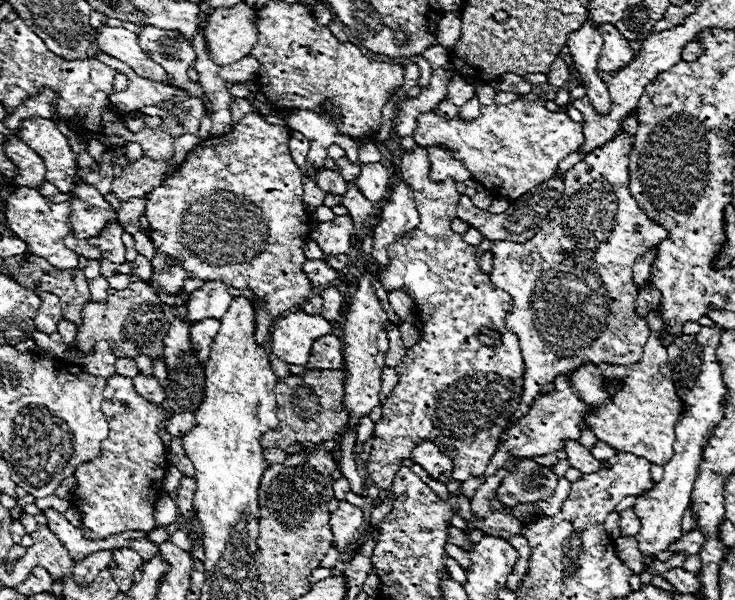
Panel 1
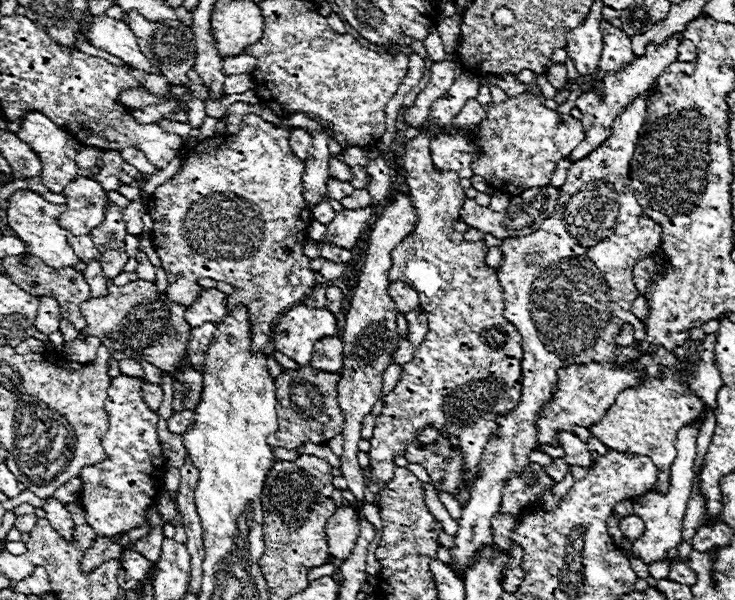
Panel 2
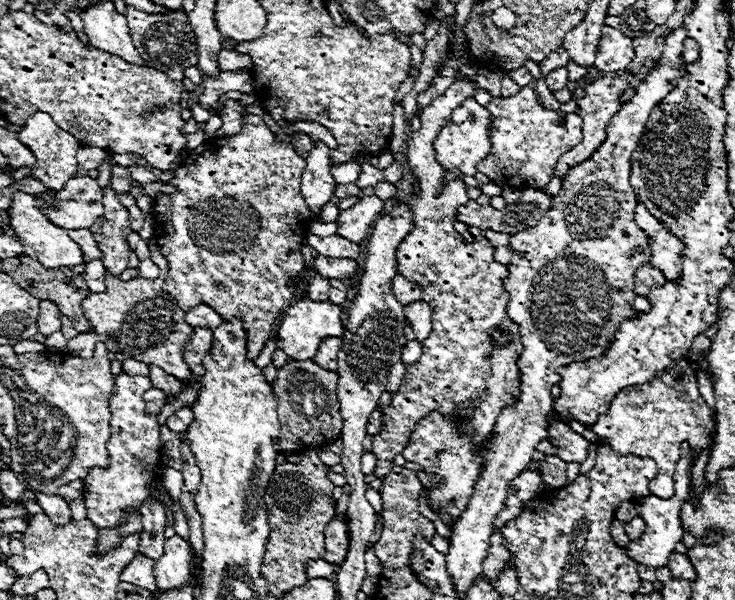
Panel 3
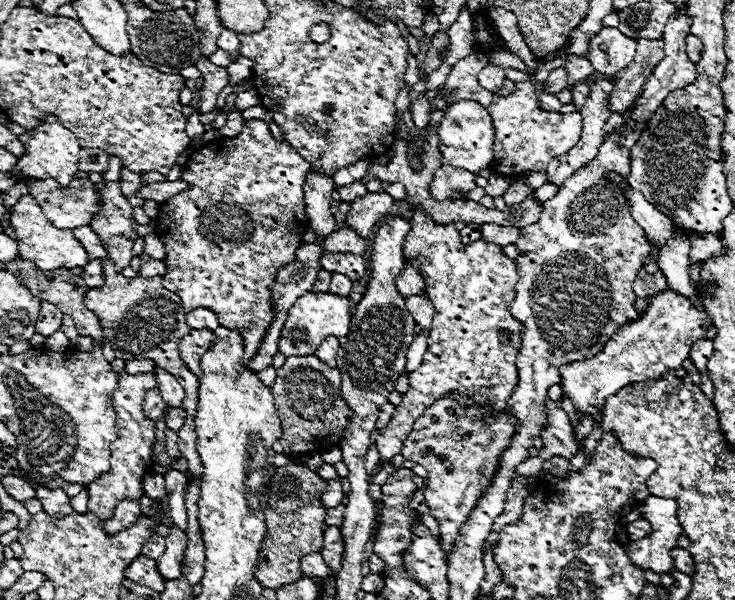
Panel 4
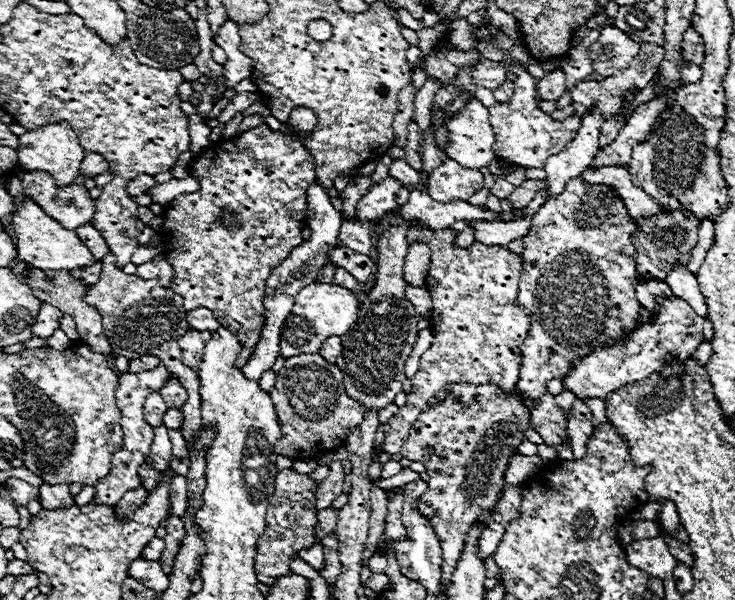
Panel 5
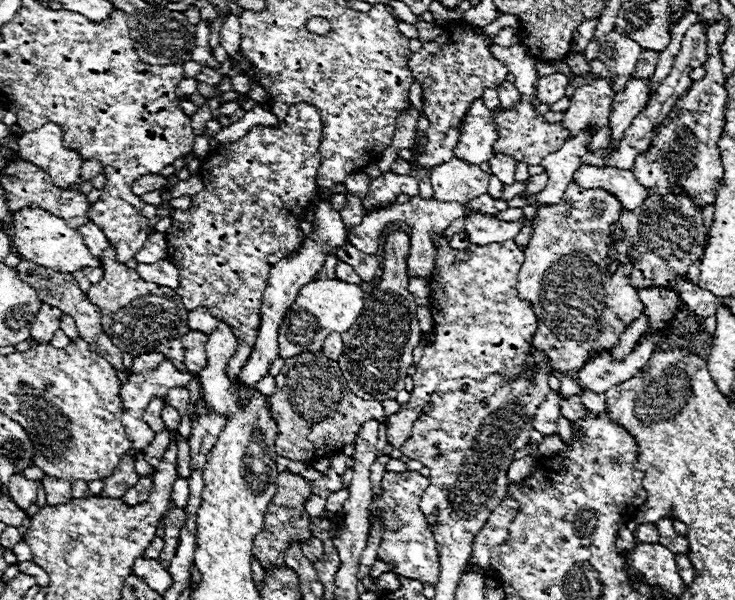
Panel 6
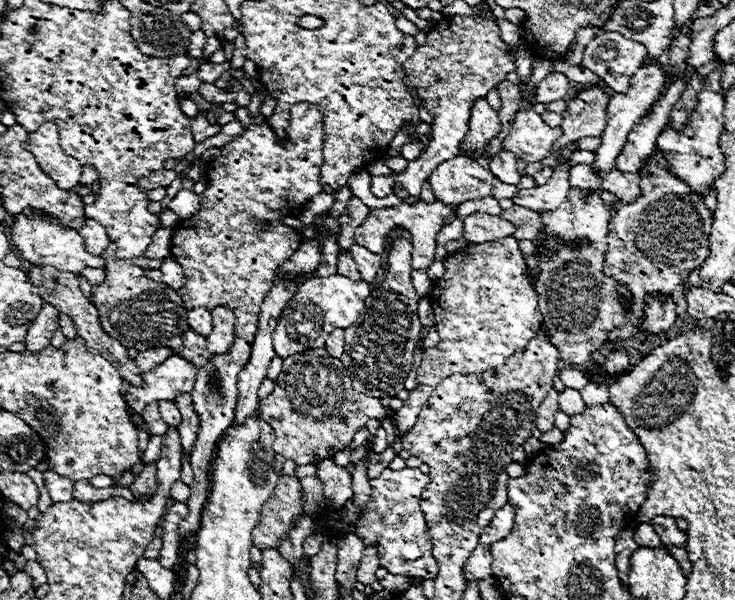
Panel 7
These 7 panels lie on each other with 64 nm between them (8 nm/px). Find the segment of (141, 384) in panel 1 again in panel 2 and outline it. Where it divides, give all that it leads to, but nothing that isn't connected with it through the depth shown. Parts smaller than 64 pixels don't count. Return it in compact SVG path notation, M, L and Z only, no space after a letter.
M144 380L144 384L142 384L144 388L142 388L142 396L144 396L144 402L152 408L152 410L158 410L160 408L160 402L162 402L162 398L164 398L164 392L162 392L162 388L158 386L158 384L152 384L152 382L146 382Z

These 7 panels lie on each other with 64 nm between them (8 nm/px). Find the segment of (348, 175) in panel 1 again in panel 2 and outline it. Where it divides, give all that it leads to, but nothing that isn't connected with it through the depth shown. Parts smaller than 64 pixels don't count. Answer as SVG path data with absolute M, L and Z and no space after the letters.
M350 166L350 172L352 172L352 178L348 180L355 189L363 189L370 181L370 176L366 174L366 168L364 166Z

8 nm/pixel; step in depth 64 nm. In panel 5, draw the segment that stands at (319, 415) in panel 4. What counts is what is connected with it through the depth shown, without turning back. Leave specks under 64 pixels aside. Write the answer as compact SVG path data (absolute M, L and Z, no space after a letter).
M304 354L304 356L292 356L292 358L288 358L286 364L284 364L284 368L282 368L282 370L278 372L278 376L276 376L276 386L274 386L274 388L278 390L278 392L274 392L274 394L280 394L280 396L288 398L288 400L274 400L274 404L276 404L276 414L278 414L278 420L280 420L280 428L282 428L282 438L276 442L274 452L276 452L276 454L282 454L282 456L288 456L288 458L294 458L294 460L302 460L302 458L320 458L320 454L338 450L338 448L344 444L348 432L350 432L352 428L356 428L356 424L360 424L360 420L364 418L364 412L366 412L364 406L356 404L352 398L346 396L344 384L342 384L342 370L340 370L336 364L328 364L328 362L326 362L324 358L320 358L318 354Z

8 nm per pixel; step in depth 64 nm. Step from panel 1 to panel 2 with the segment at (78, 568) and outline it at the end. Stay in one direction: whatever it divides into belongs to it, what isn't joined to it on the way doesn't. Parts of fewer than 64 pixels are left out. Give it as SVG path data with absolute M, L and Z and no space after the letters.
M96 538L94 546L82 556L82 564L80 570L82 572L92 572L96 570L102 562L116 558L122 552L122 546L114 544L110 538Z

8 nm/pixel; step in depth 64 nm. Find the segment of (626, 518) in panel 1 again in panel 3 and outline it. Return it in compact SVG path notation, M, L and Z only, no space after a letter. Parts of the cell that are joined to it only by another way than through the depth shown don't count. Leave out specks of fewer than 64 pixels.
M636 516L636 518L632 518L630 522L626 522L626 524L624 524L626 536L628 536L630 540L638 540L638 538L644 534L644 528L646 528L646 524L644 524L644 520L640 520L638 516Z

